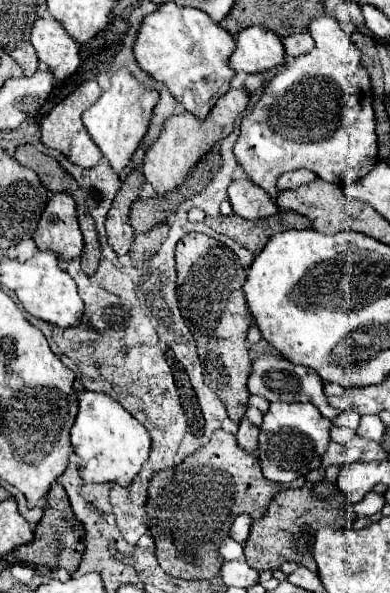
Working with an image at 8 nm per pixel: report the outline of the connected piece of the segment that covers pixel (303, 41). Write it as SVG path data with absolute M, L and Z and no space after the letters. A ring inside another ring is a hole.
M289 35L287 39L283 39L285 45L285 53L289 57L297 57L297 55L305 55L313 49L313 39L311 35Z

